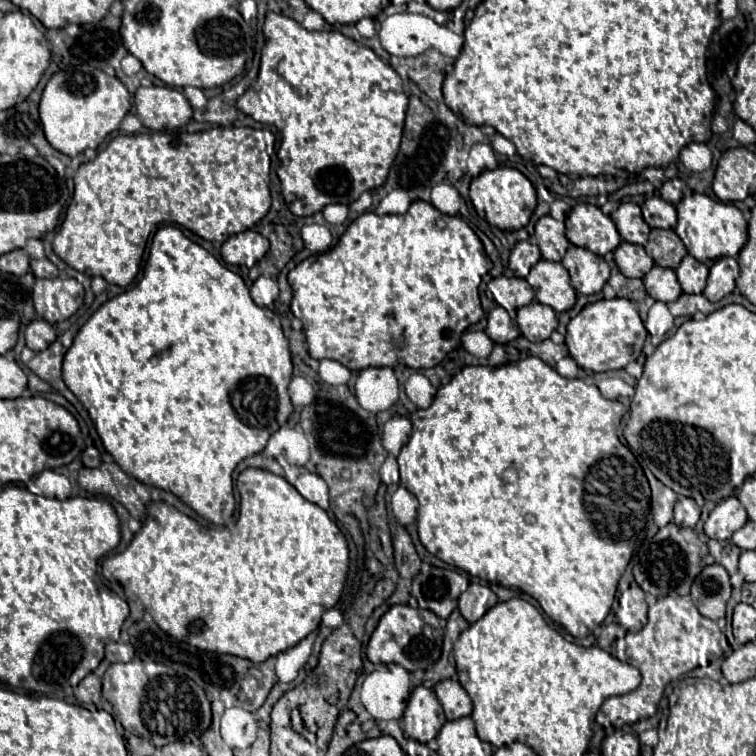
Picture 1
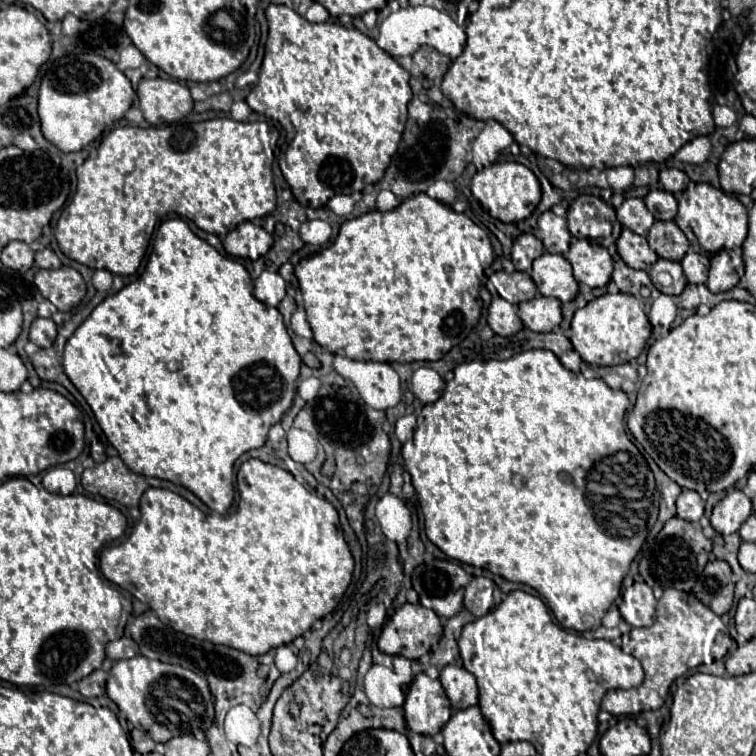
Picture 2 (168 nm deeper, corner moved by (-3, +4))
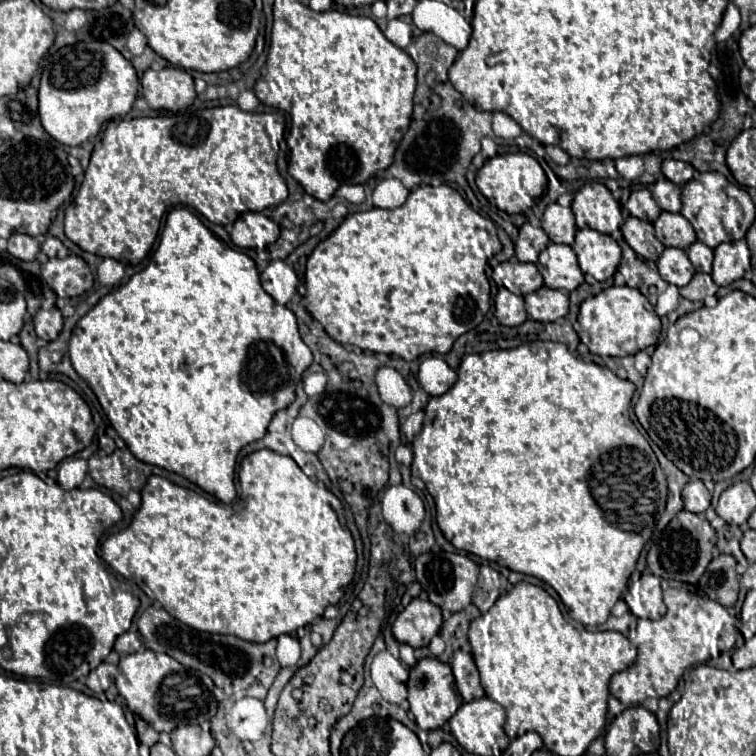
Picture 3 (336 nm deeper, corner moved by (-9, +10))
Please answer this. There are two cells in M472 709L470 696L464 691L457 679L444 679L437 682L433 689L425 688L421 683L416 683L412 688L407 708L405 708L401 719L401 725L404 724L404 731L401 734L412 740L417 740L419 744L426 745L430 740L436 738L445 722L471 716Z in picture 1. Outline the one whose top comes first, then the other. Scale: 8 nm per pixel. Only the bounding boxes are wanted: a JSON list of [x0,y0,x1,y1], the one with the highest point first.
[[434,679,472,721],[401,684,447,745]]

